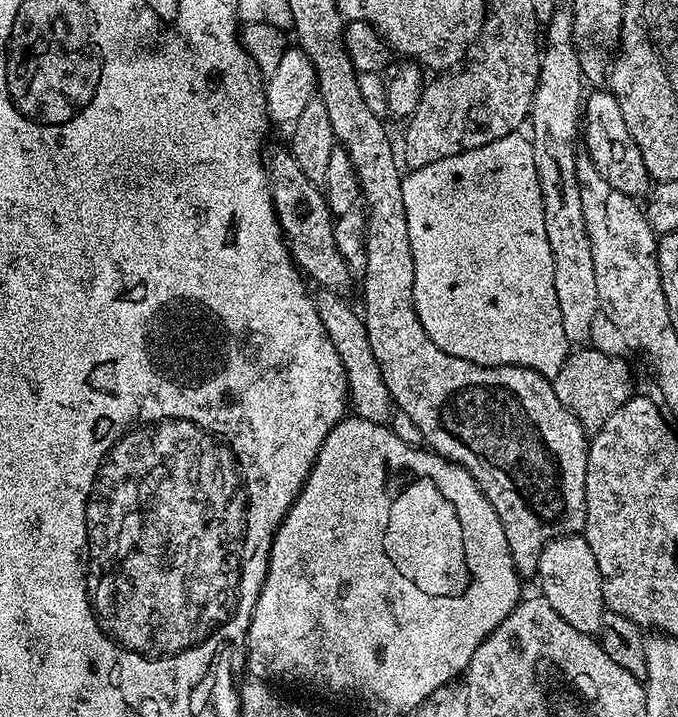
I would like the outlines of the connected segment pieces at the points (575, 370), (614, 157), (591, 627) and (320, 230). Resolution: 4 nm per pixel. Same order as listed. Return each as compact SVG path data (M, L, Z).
M584 348L581 352L569 351L562 370L551 377L552 389L558 394L558 400L569 408L578 418L578 422L589 433L595 434L634 394L632 388L632 368L620 356L611 356L608 352L599 352L596 348Z
M611 91L593 92L596 93L593 96L591 93L587 97L582 110L586 144L588 140L587 157L596 163L596 168L610 182L610 186L622 190L622 194L633 198L647 197L654 181L646 168L642 150L638 148L638 142L634 142L634 134L630 132L630 126L622 116L622 106L618 106L616 97Z
M583 535L559 536L556 540L549 540L547 546L542 550L542 558L538 569L538 581L540 580L539 591L558 610L558 614L574 630L586 632L589 634L599 633L600 623L606 611L604 607L604 595L602 594L602 578L598 574L598 562L594 562L594 550L585 542Z
M291 151L274 153L266 167L270 173L272 205L280 223L280 231L284 233L284 239L287 240L301 273L313 285L329 288L339 294L348 294L352 288L354 273L338 250L334 217L323 191L314 182L310 182L306 174L302 174L298 162L292 160Z

